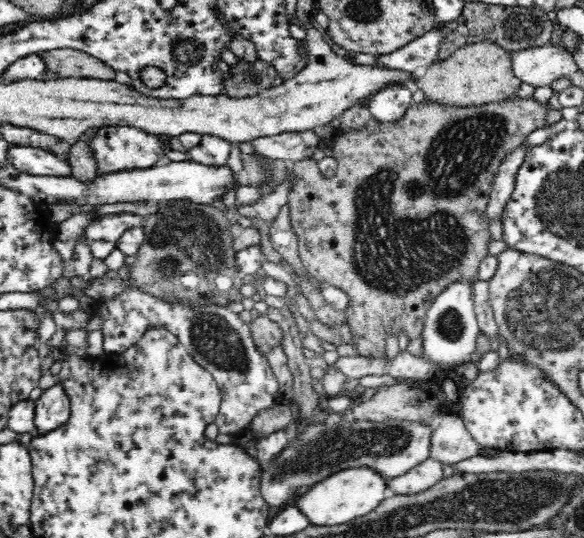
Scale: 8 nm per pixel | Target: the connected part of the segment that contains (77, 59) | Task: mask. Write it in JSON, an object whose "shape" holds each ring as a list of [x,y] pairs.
{"shape":[[[57,48],[38,54],[45,65],[45,73],[57,74],[62,78],[95,78],[114,80],[116,71],[105,62],[99,61],[75,48]]]}

